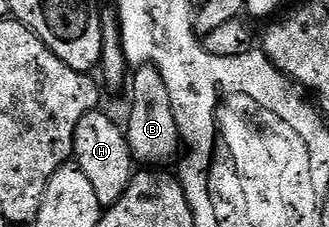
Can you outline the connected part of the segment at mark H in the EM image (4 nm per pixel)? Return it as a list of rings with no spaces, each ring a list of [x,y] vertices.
[[[94,111],[79,119],[79,127],[75,127],[72,160],[83,171],[83,175],[87,175],[91,187],[95,187],[95,195],[101,206],[108,207],[119,203],[123,191],[127,191],[135,172],[135,162],[126,130],[101,112]]]

